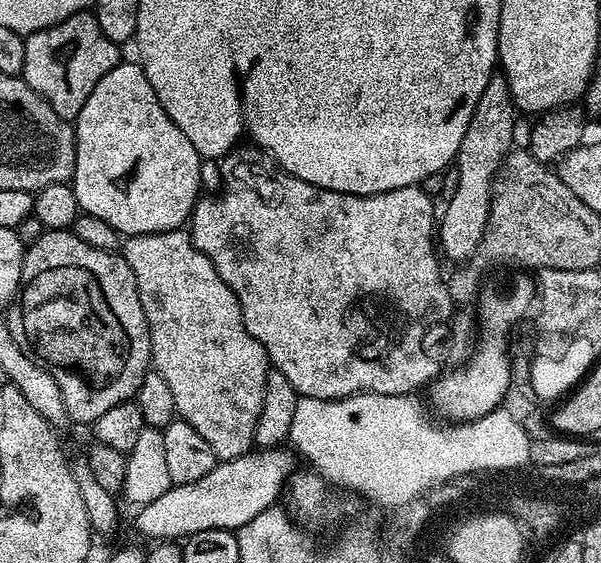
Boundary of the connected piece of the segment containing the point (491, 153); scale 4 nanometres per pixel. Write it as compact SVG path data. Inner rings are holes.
M496 74L488 86L484 86L484 94L480 94L480 102L476 102L476 110L472 110L472 122L468 122L464 142L460 142L456 157L459 185L452 200L444 204L446 213L443 216L441 213L436 224L436 244L443 257L446 255L450 260L458 260L454 262L466 262L469 256L477 253L490 213L490 187L494 184L494 175L513 149L515 117L514 99L508 90L506 77Z

